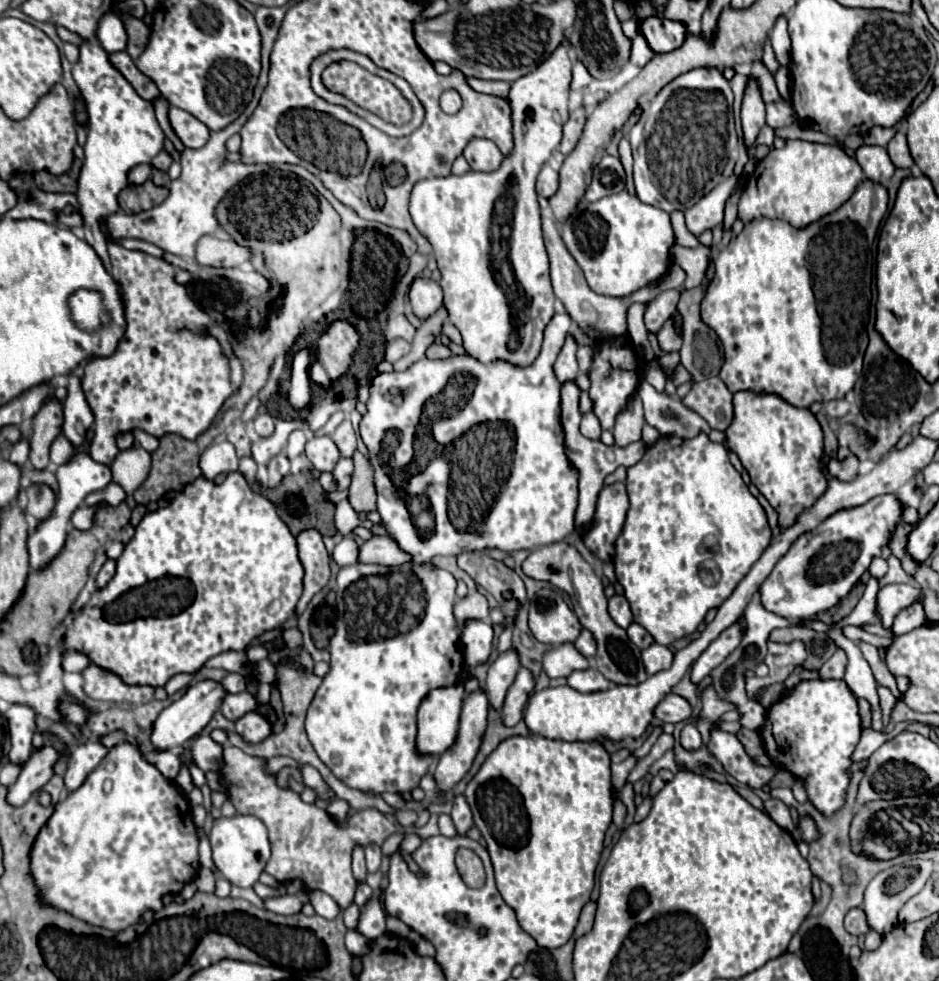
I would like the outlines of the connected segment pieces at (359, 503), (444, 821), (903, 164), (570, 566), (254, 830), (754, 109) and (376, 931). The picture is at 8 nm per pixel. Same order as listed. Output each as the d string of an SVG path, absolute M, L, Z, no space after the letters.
M359 450L351 456L353 460L353 474L349 484L349 504L357 514L375 510L375 486L371 478L371 464L367 462L367 456L363 456Z
M441 814L439 816L439 828L441 828L441 834L443 836L455 836L457 834L457 830L455 830L455 824L453 824L453 820L451 820L451 816L449 814Z
M897 132L891 142L887 144L887 154L891 158L891 162L897 168L911 168L913 166L913 158L909 154L909 146L907 146L907 138L903 132Z
M555 542L549 546L535 548L523 562L523 572L535 580L549 580L561 592L567 592L573 612L577 614L583 628L587 628L597 640L595 666L597 670L615 684L639 684L647 678L643 662L639 662L641 650L627 638L627 632L611 620L607 612L607 598L603 592L603 582L595 574L593 566L579 554L579 550L567 542Z
M235 814L233 818L215 818L209 832L209 842L213 850L213 862L221 878L229 880L235 886L253 886L259 880L267 860L269 860L269 840L265 824L255 816Z
M753 78L745 90L745 98L741 106L741 124L743 124L745 148L751 148L757 140L759 130L765 126L765 102L761 100L759 86Z
M379 892L373 894L365 906L359 908L361 914L359 914L359 922L357 922L357 932L363 934L365 938L377 938L379 934L385 934L385 914L383 914L383 908L381 908L381 898L379 898Z

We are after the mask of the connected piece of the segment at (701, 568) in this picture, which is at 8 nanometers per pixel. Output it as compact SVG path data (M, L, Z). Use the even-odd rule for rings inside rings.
M703 432L697 434L695 438L689 438L689 440L679 438L679 436L661 436L653 446L649 446L645 450L645 456L635 466L631 466L627 470L627 482L625 484L627 484L627 494L629 494L631 508L627 512L627 520L625 520L623 532L617 538L617 552L615 552L615 558L613 558L617 580L619 580L619 584L625 590L625 598L627 598L627 602L631 606L635 622L639 622L655 638L655 642L669 646L671 642L675 642L675 640L679 640L679 638L695 632L695 628L703 622L705 614L711 608L721 606L731 596L731 592L735 590L735 586L745 578L745 574L759 560L759 556L763 554L763 550L769 546L769 542L771 542L771 528L769 528L767 514L765 514L763 506L749 492L749 488L743 482L741 474L733 468L733 464L729 460L729 454L727 454L727 448L723 444L711 442L707 438L707 434L703 434Z

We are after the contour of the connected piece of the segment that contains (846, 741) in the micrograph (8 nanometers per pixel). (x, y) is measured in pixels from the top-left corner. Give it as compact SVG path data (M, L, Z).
M809 680L809 682L801 682L797 684L793 690L785 690L783 698L767 712L767 726L761 730L761 736L763 736L763 742L765 742L765 748L767 748L767 754L773 762L779 762L783 768L787 768L791 774L795 774L797 778L801 778L805 782L805 788L807 788L807 796L809 800L823 812L823 814L833 814L841 804L843 804L843 794L845 794L845 788L849 784L849 772L847 768L851 766L851 752L855 750L855 746L859 744L859 738L861 738L861 720L859 720L859 710L857 710L857 700L853 698L853 694L849 692L847 684L843 680Z

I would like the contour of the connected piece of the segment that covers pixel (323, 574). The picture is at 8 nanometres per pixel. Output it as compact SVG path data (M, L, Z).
M313 528L309 530L303 530L295 536L297 540L297 554L299 554L299 560L301 560L301 566L303 566L303 596L301 600L297 602L297 612L295 616L299 616L307 602L327 584L329 580L329 554L323 546L323 540L321 540L321 534Z

